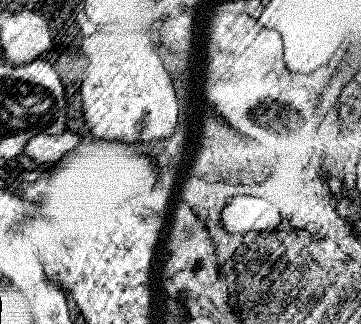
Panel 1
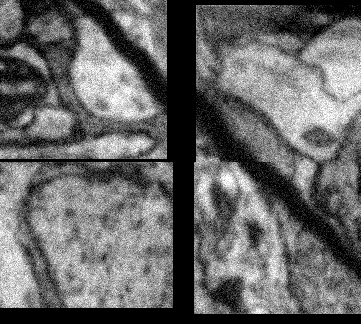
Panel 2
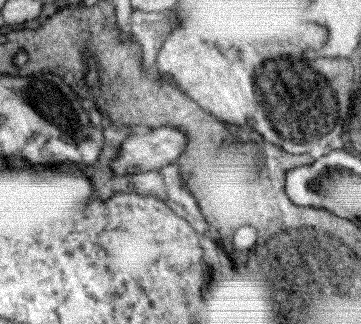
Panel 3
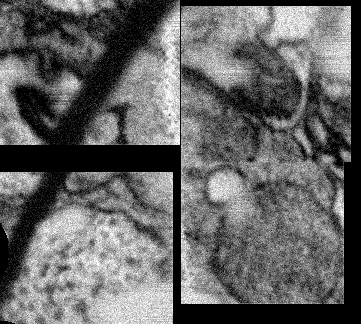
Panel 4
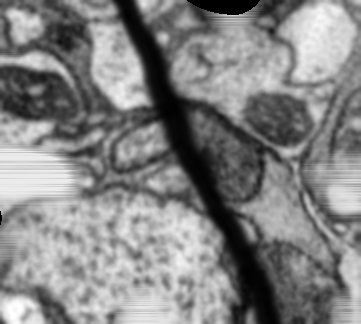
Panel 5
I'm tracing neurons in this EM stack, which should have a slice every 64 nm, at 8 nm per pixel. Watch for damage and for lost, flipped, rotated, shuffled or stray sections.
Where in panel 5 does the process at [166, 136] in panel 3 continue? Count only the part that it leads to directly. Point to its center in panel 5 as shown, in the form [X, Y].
[143, 144]

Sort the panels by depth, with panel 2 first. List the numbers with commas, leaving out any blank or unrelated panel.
2, 1, 5, 4, 3

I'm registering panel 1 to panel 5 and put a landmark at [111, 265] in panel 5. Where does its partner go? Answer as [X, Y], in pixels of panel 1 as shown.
[112, 274]

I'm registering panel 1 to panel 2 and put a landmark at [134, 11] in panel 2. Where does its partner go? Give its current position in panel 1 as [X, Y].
[177, 0]

